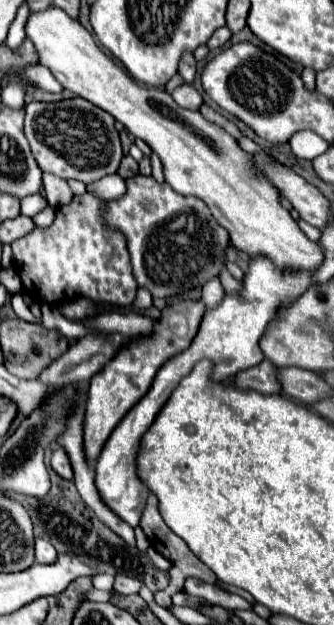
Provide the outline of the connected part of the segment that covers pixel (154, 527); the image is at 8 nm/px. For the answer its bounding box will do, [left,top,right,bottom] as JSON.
[139,495,217,607]

